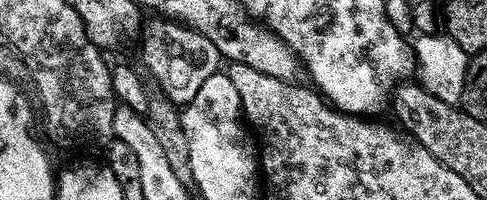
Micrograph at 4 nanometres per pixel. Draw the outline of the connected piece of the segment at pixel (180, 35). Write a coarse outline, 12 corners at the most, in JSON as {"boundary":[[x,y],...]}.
{"boundary":[[163,16],[141,45],[157,90],[187,106],[217,74],[218,49]]}

